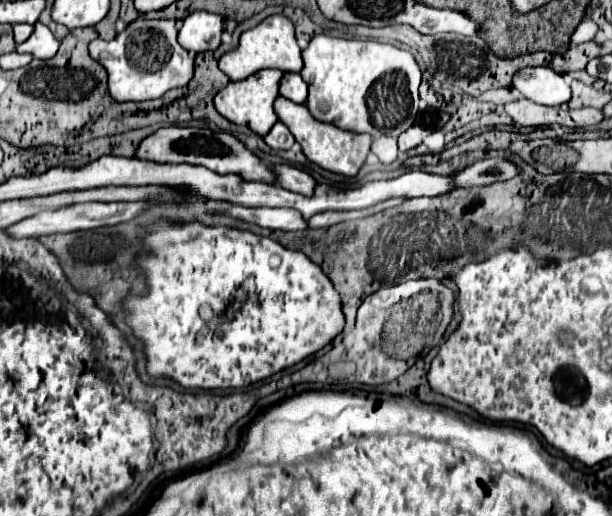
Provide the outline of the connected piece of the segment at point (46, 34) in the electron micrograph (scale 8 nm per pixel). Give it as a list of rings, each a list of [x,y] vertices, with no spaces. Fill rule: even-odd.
[[[36,22],[32,36],[24,44],[20,44],[16,50],[28,52],[28,54],[32,54],[34,58],[40,58],[40,60],[48,60],[58,52],[58,46],[60,46],[60,42],[52,34],[52,30],[48,26],[44,26],[42,22]]]

